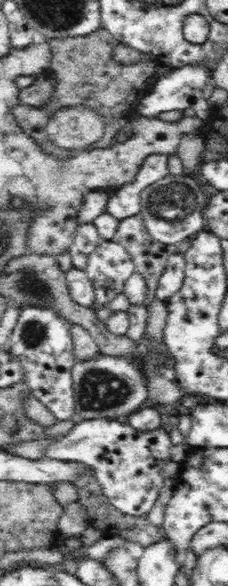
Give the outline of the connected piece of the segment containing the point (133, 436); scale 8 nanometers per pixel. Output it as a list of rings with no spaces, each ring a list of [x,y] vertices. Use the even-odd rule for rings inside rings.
[[[112,419],[83,420],[62,437],[50,441],[41,458],[86,462],[94,466],[94,476],[101,483],[115,509],[128,516],[145,517],[153,509],[165,482],[163,471],[171,461],[171,439],[167,429],[133,431],[133,427]]]

